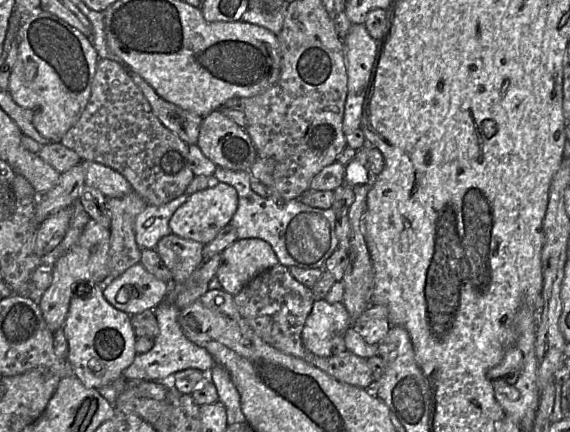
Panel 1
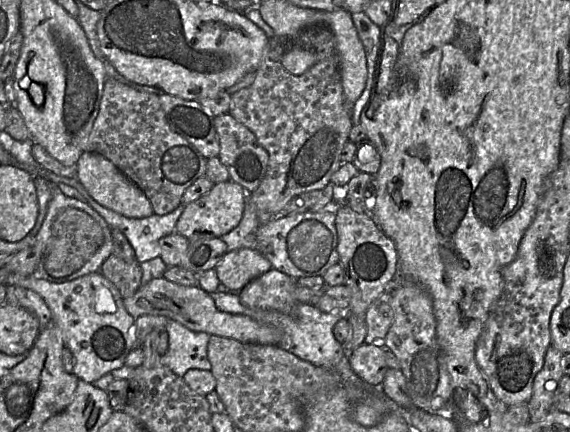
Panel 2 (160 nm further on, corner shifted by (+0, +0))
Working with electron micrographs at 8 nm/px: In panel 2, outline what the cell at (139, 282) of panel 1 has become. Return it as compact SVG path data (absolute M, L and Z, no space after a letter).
M164 277L142 284L133 296L123 298L123 303L134 319L142 315L166 316L192 331L232 338L243 343L278 346L281 341L281 330L273 325L261 324L248 316L222 312L217 309L210 294L201 287L179 285Z

